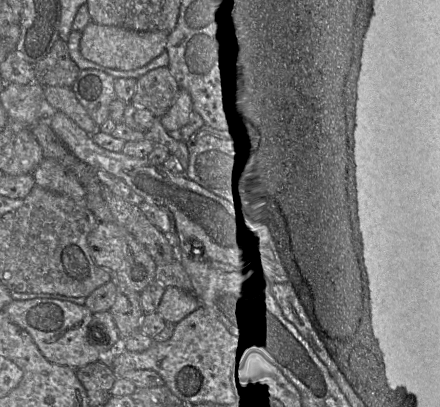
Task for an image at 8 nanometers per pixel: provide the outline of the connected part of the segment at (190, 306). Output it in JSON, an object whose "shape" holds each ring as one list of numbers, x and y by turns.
{"shape":[[166,287,157,313,166,321,178,323,201,306,192,292,176,287]]}

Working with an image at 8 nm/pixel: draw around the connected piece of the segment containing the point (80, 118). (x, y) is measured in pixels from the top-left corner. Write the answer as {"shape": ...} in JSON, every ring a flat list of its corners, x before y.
{"shape":[[45,87,45,97,53,108,67,115,86,133,91,135,98,130,98,126,79,103,71,88]]}

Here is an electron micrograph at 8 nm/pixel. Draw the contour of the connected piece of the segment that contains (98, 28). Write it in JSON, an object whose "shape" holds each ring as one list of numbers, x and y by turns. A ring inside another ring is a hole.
{"shape":[[90,22,81,31,80,52,87,60,100,66,129,71,145,66,166,50,168,34,164,31,138,32,117,26]]}

